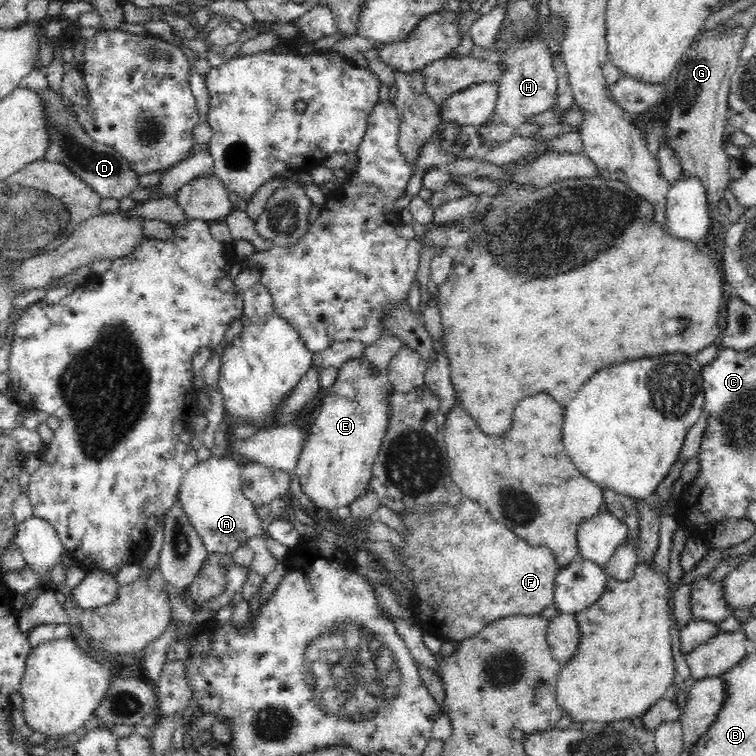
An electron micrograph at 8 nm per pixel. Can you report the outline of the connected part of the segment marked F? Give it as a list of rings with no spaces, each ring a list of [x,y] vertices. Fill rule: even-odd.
[[[462,497],[462,500],[457,505],[448,505],[448,503],[436,503],[429,507],[414,507],[411,513],[399,514],[408,528],[407,535],[403,535],[405,545],[398,548],[399,556],[402,564],[410,570],[412,582],[414,583],[412,618],[418,622],[419,627],[424,633],[431,633],[436,637],[444,640],[460,641],[466,640],[475,634],[478,634],[489,622],[497,621],[498,619],[524,614],[526,616],[540,615],[542,610],[550,604],[554,604],[554,581],[555,576],[562,569],[555,561],[552,551],[547,546],[532,546],[524,539],[518,537],[514,531],[508,529],[500,522],[496,522],[490,514],[486,512],[486,507],[468,497]]]

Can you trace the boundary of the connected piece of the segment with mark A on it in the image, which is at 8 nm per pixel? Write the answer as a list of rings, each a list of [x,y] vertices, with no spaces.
[[[205,453],[202,461],[186,472],[180,486],[178,499],[183,512],[205,544],[208,555],[233,553],[252,536],[262,537],[263,518],[258,515],[256,505],[242,490],[241,464],[227,455],[218,458]]]

